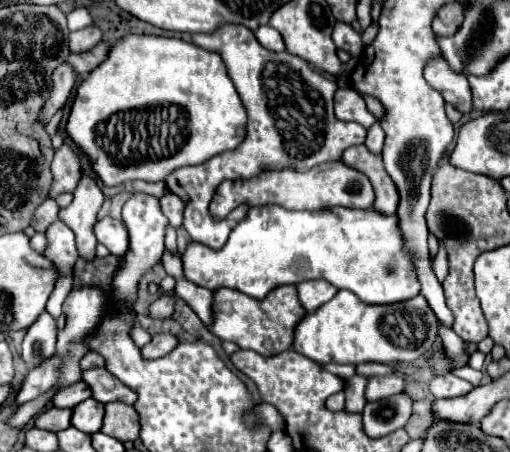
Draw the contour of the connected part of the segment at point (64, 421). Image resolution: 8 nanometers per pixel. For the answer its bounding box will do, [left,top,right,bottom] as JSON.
[35,408,73,432]

